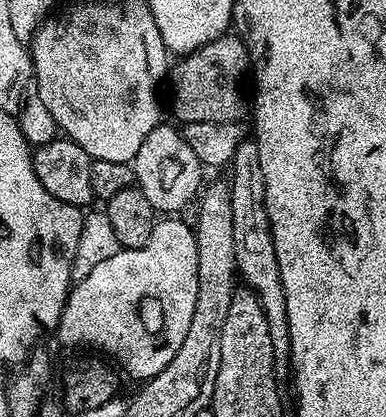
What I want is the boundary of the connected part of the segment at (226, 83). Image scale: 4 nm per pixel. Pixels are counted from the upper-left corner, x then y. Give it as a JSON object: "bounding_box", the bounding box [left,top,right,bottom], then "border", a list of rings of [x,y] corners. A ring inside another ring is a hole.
{"bounding_box":[170,34,250,125],"border":[[[225,34],[214,38],[214,42],[206,42],[206,46],[181,55],[177,60],[180,61],[171,65],[170,80],[172,76],[172,112],[181,125],[190,122],[234,123],[245,119],[246,96],[240,93],[240,83],[243,80],[245,83],[250,61],[244,41],[239,35]]]}

